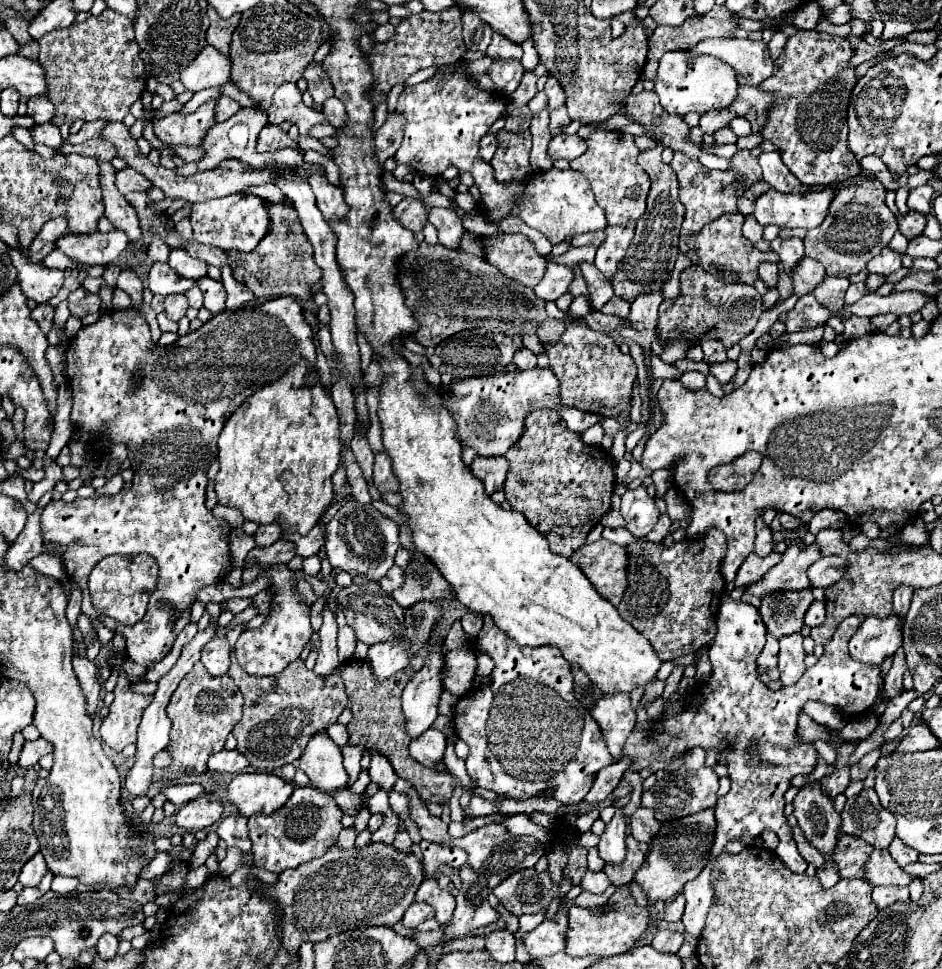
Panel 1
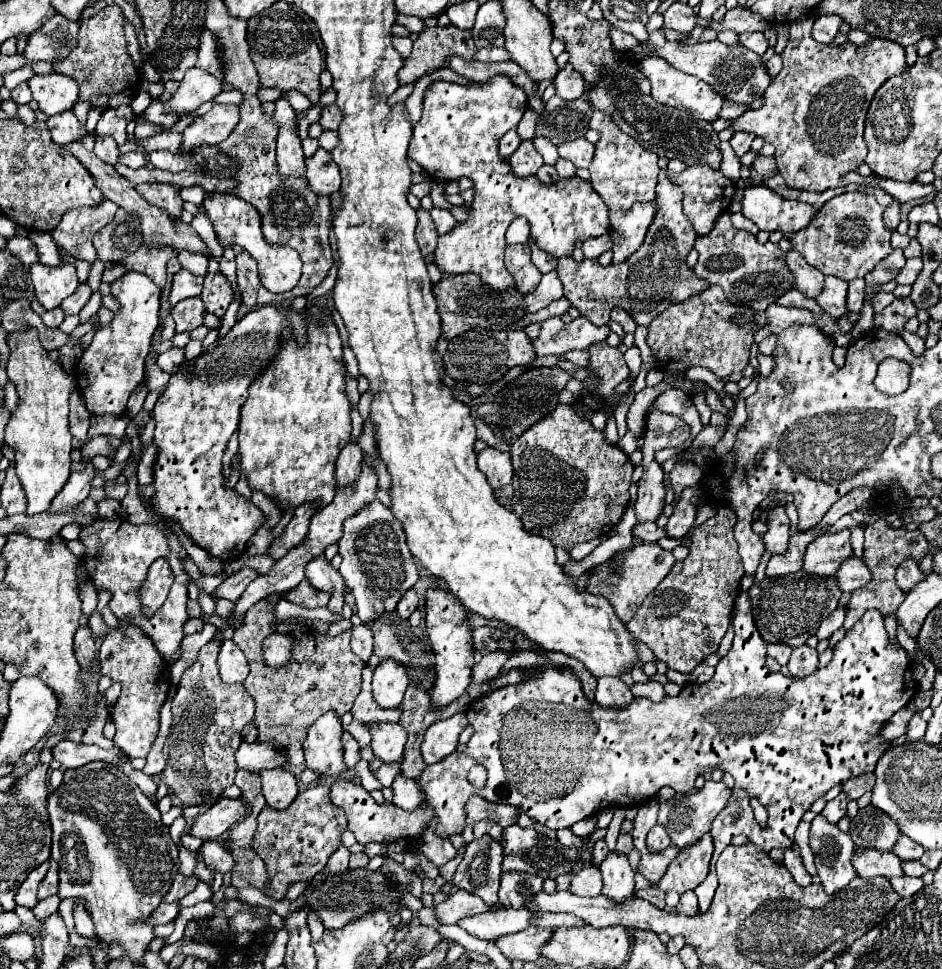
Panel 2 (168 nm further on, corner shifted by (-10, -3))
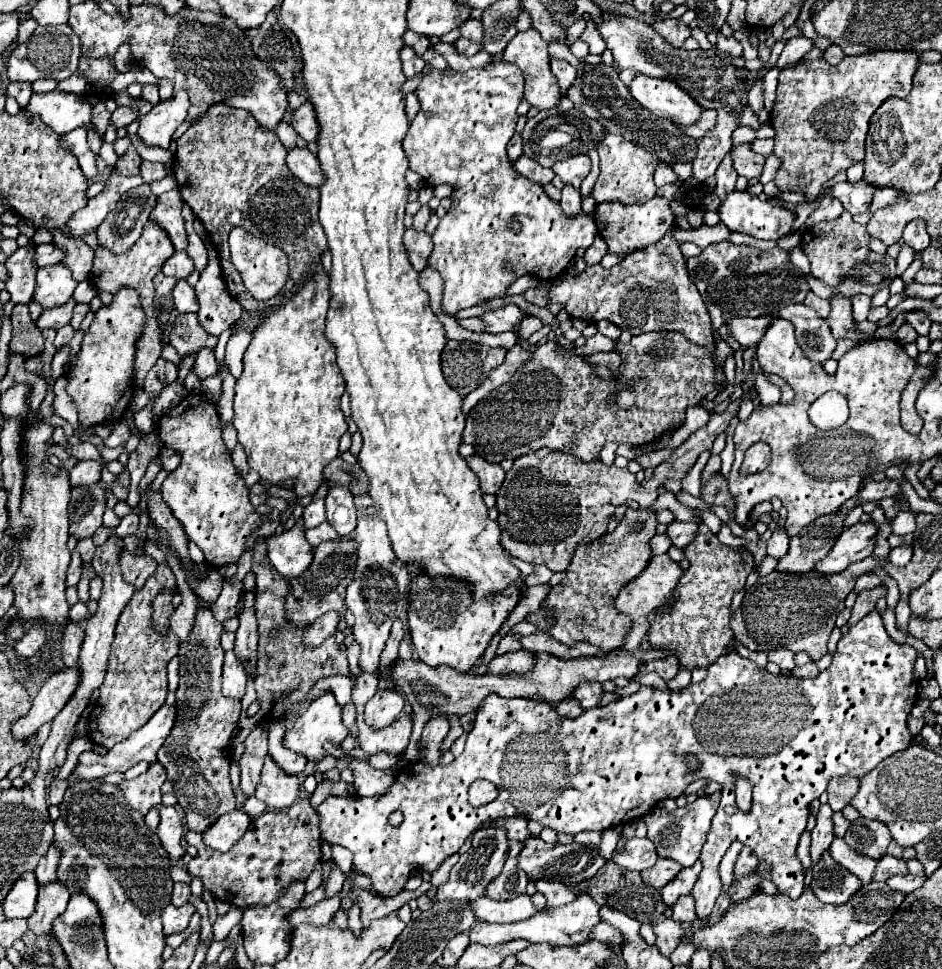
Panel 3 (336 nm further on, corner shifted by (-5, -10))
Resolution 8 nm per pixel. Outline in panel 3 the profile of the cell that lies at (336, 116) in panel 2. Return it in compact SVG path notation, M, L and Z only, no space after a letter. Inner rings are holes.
M309 102L301 104L293 114L291 114L291 120L289 124L295 128L295 132L305 138L307 142L311 140L317 140L317 122L313 118L313 106Z

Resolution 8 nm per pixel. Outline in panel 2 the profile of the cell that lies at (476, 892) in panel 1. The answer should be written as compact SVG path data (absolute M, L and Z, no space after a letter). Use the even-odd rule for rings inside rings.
M490 835L468 843L464 859L456 867L452 883L460 889L470 889L480 897L488 909L498 907L498 881L500 881L502 845Z

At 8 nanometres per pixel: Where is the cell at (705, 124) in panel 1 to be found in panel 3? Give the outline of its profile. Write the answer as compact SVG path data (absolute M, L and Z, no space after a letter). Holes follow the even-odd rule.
M879 50L879 52L867 52L861 56L845 56L841 60L839 66L829 66L825 60L807 60L807 62L799 62L795 64L795 68L785 68L779 74L779 86L777 86L777 102L775 108L771 112L771 124L775 128L775 156L779 156L783 160L783 166L779 168L777 176L775 176L775 184L781 192L791 192L791 190L801 190L807 194L809 200L815 200L821 192L821 188L839 172L839 170L847 170L853 162L861 162L865 156L865 136L867 136L867 128L869 128L869 120L873 116L873 112L889 98L889 96L897 96L897 98L905 98L911 92L913 86L913 76L917 72L919 66L919 54L917 52L909 52L909 50ZM797 176L805 176L805 184L797 184Z

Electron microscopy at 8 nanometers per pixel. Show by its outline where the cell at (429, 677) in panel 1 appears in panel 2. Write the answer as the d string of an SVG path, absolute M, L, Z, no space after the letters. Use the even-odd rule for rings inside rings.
M438 587L426 591L426 635L436 653L436 681L428 691L428 697L430 707L438 711L448 707L468 689L470 669L474 665L472 631L466 625L466 609L462 609L462 603L450 591Z

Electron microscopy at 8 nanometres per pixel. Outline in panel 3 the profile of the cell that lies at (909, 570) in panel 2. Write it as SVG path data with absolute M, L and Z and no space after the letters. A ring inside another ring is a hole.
M901 544L901 546L897 546L897 548L891 550L889 560L891 560L891 564L895 564L895 566L905 566L905 564L909 564L911 556L913 556L913 548L911 548L909 544Z

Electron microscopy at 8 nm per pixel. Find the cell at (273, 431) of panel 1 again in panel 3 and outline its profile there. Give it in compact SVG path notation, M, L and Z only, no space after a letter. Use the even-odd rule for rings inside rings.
M317 270L287 304L255 326L243 356L243 374L235 384L233 426L247 452L249 468L273 484L295 478L297 496L317 492L323 484L323 468L339 456L339 438L347 432L347 420L339 408L345 380L337 368L333 344L325 340L329 300L329 274Z

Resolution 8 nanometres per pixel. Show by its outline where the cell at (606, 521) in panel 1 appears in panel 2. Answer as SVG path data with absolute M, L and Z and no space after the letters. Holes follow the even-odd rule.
M646 521L646 523L638 523L634 525L634 537L642 539L644 543L656 543L660 537L664 537L664 529L656 527L656 523L652 521Z

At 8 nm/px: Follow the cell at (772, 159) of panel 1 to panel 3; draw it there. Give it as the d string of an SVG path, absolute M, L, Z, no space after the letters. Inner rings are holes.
M739 144L731 148L731 158L733 158L733 168L737 170L739 176L745 178L757 178L763 172L765 158L757 152L751 150L751 144Z

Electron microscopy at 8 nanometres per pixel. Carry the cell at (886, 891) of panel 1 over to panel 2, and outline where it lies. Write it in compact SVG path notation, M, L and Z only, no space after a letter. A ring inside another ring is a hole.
M894 877L890 879L894 891L900 895L900 897L912 897L914 893L918 893L922 889L922 879L914 879L914 877Z

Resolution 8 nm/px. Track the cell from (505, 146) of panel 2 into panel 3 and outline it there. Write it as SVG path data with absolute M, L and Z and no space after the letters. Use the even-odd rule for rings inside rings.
M517 132L513 134L513 138L511 138L509 144L507 144L507 152L509 152L509 160L511 160L511 162L515 162L515 160L521 156L521 152L523 152L523 150L521 150L521 136L519 136Z

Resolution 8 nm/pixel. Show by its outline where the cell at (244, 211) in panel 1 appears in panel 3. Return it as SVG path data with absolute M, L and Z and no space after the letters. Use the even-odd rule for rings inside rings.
M233 228L229 234L229 248L231 248L231 262L241 274L241 280L245 288L257 298L257 300L269 300L273 298L285 284L289 266L287 256L277 246L267 246L261 238L255 238L253 234L245 232L243 228Z

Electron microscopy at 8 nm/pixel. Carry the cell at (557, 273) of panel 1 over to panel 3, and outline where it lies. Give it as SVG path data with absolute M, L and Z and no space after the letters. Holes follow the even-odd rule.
M507 304L507 306L501 306L497 310L489 310L481 316L481 320L485 322L485 328L483 332L487 334L499 334L499 332L507 332L511 330L515 324L521 322L525 314L515 306L515 304Z

